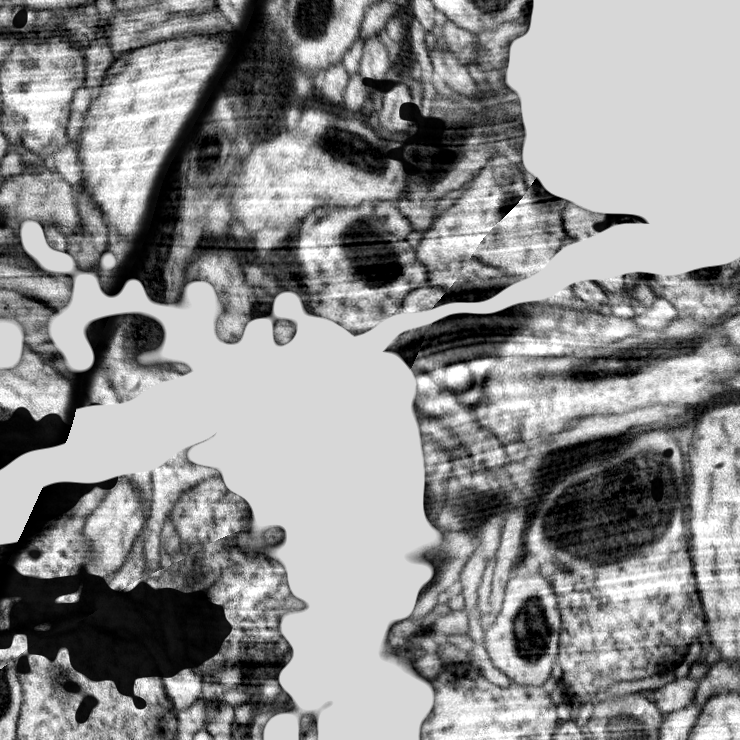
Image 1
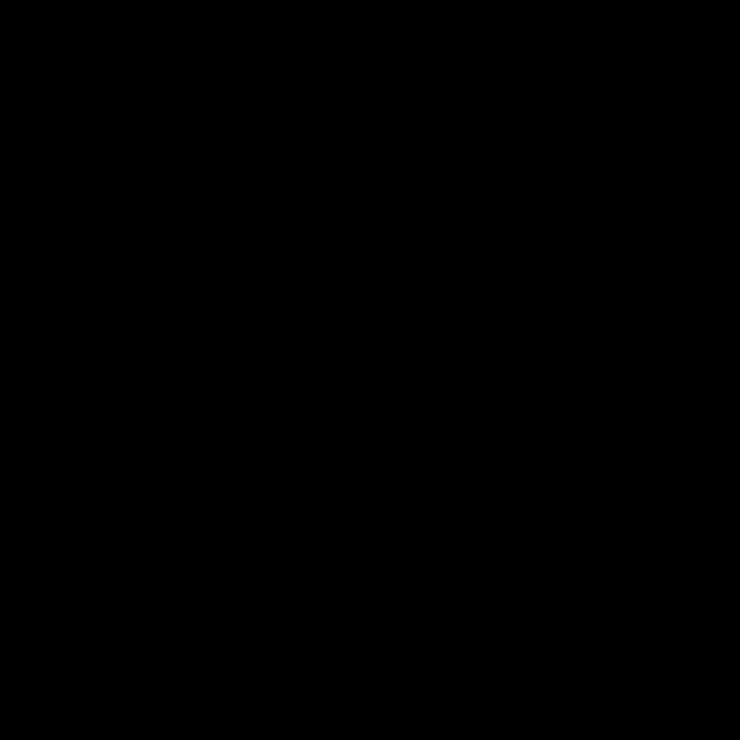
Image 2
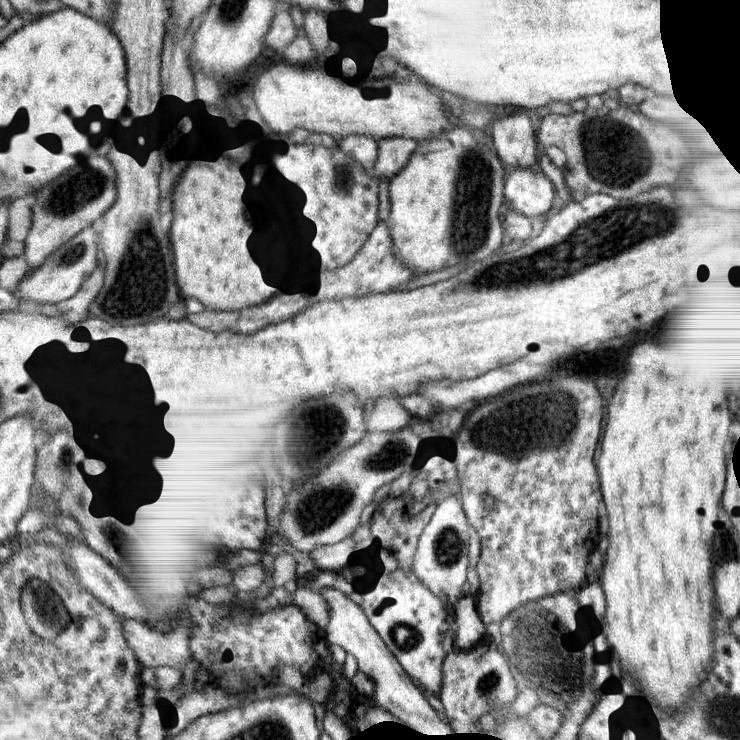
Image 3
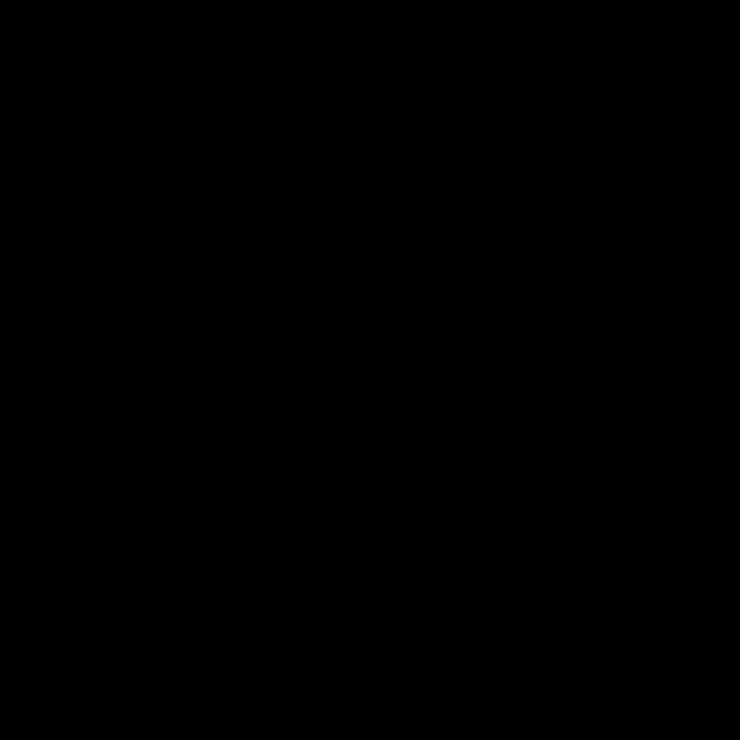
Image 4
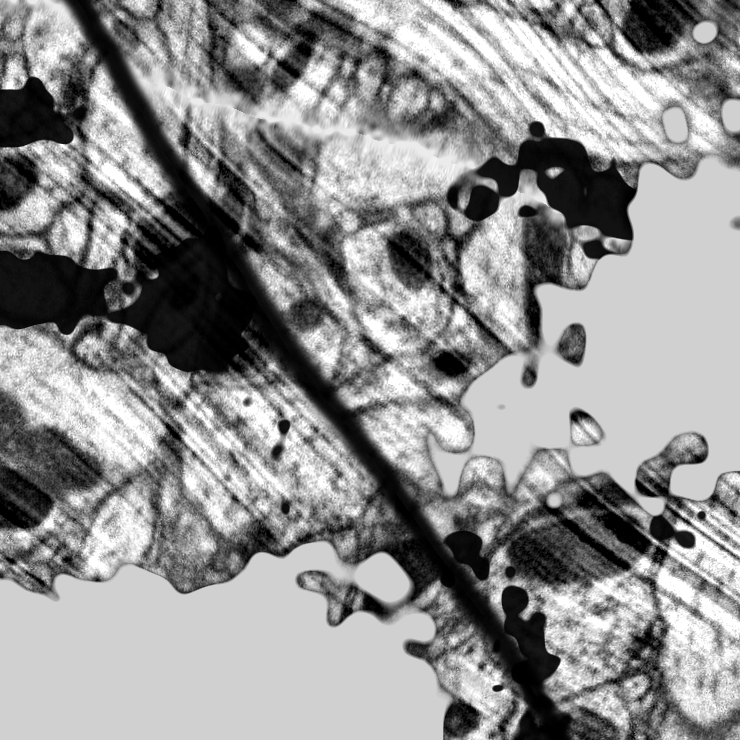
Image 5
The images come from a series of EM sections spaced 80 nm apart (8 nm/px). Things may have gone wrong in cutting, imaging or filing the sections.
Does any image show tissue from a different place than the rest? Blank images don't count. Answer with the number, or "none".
none

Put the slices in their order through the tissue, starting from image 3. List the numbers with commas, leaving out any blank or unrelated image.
3, 5, 1

